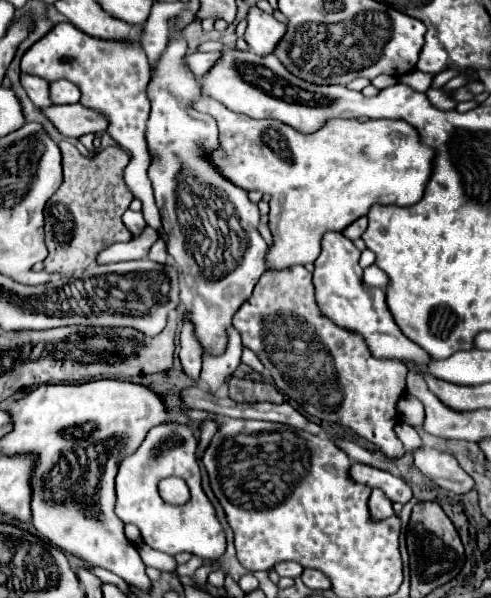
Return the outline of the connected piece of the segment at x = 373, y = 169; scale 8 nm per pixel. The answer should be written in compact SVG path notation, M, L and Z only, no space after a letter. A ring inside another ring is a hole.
M198 98L194 110L210 114L218 122L220 146L210 152L208 160L230 180L242 186L246 192L260 190L270 194L269 227L272 232L272 246L268 248L264 262L268 270L286 270L292 266L312 264L320 254L320 238L330 230L344 230L348 224L368 214L374 202L410 206L416 204L426 188L432 174L432 148L424 146L418 132L404 120L342 120L332 118L320 130L312 134L298 132L296 128L280 120L254 120L244 114L230 112L212 98Z

